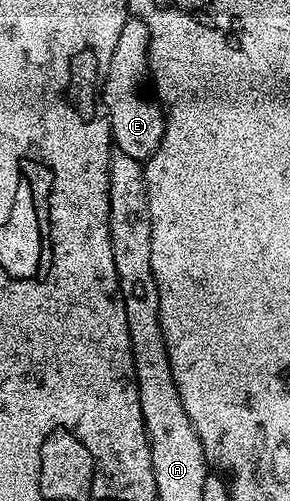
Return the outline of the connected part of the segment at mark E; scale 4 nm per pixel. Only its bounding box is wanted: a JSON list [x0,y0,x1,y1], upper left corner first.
[101,17,165,162]

